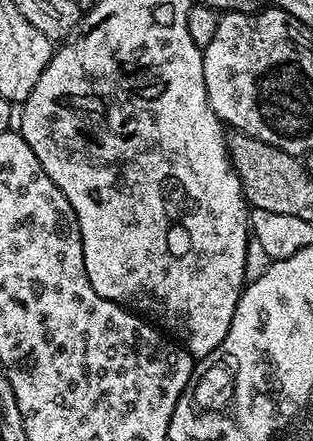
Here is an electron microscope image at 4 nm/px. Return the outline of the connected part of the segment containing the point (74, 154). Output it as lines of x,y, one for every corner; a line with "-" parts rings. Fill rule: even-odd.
61,45
46,64
42,76
38,76
38,84
34,84
30,96
19,107
18,132
26,144
30,144
34,156
38,156
38,164
42,164
46,176
58,184
62,196
70,200
70,208
74,208
82,236
82,260
94,292
138,315
147,316
165,335
183,346
193,359
199,360
214,352
214,348
226,340
226,332
230,332
234,308
238,308
240,294
246,285
244,269
250,237
250,207
228,158
225,127
214,108
210,108
206,80
202,79
200,86
68,86
68,49

